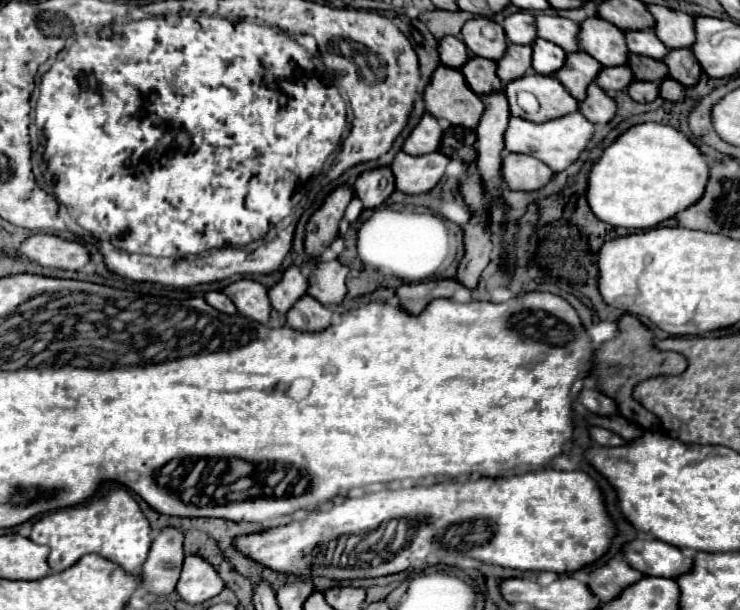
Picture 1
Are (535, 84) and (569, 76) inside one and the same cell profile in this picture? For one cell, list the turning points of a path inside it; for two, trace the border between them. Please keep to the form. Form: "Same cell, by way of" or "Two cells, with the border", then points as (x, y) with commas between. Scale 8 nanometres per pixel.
Two cells, with the border (555, 76), (568, 90), (568, 93), (571, 93), (572, 97), (579, 102)

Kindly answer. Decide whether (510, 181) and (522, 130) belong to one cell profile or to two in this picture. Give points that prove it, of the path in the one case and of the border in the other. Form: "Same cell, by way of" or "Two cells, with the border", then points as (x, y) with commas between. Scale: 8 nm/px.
Two cells, with the border (507, 152), (525, 153), (526, 155), (536, 157), (536, 159), (546, 163), (555, 174)

